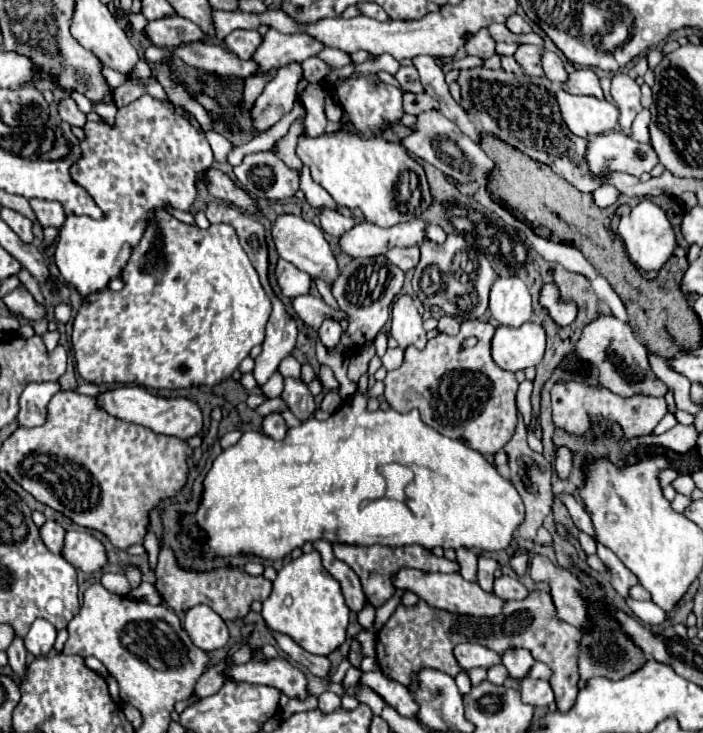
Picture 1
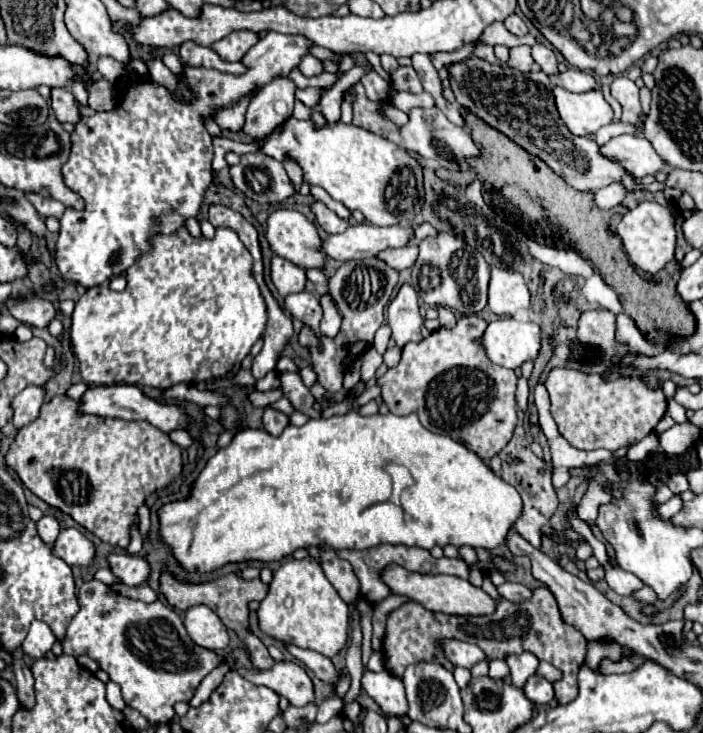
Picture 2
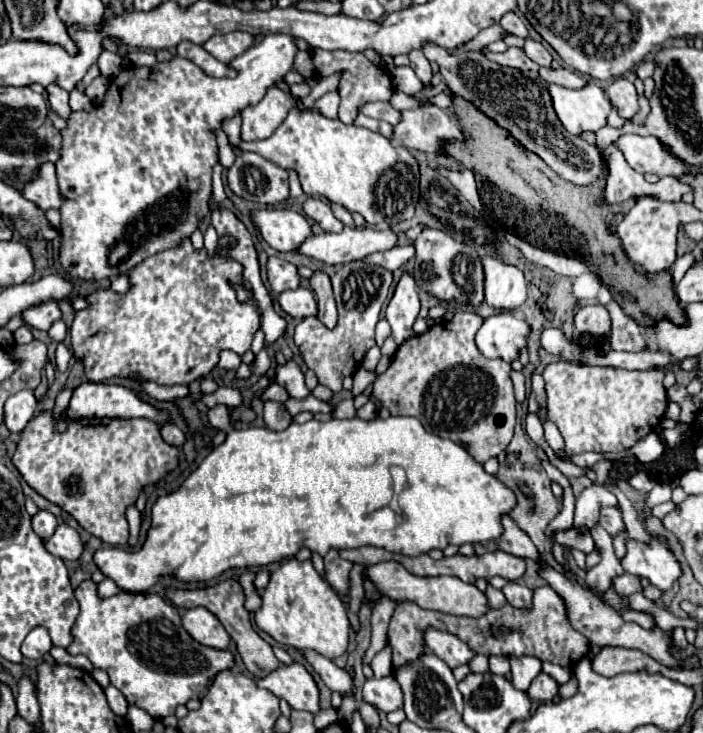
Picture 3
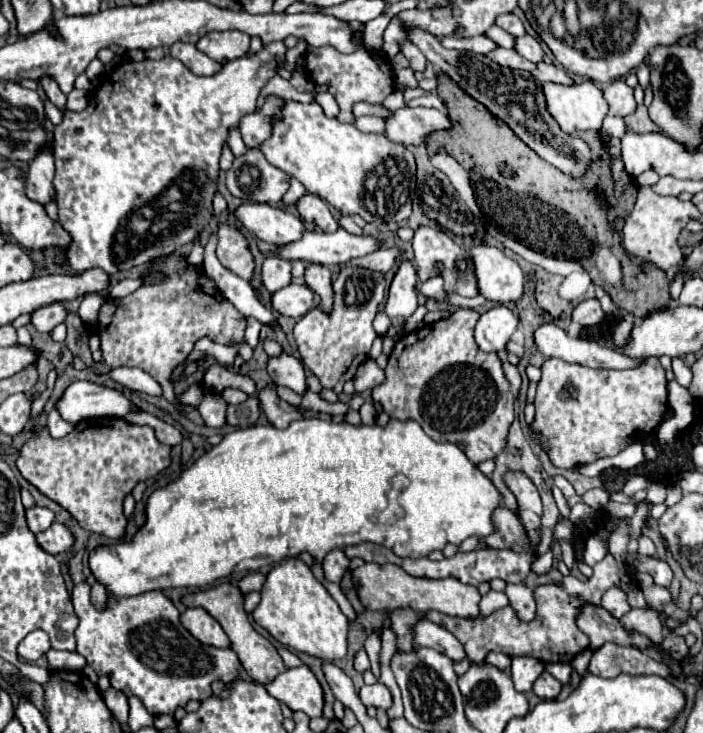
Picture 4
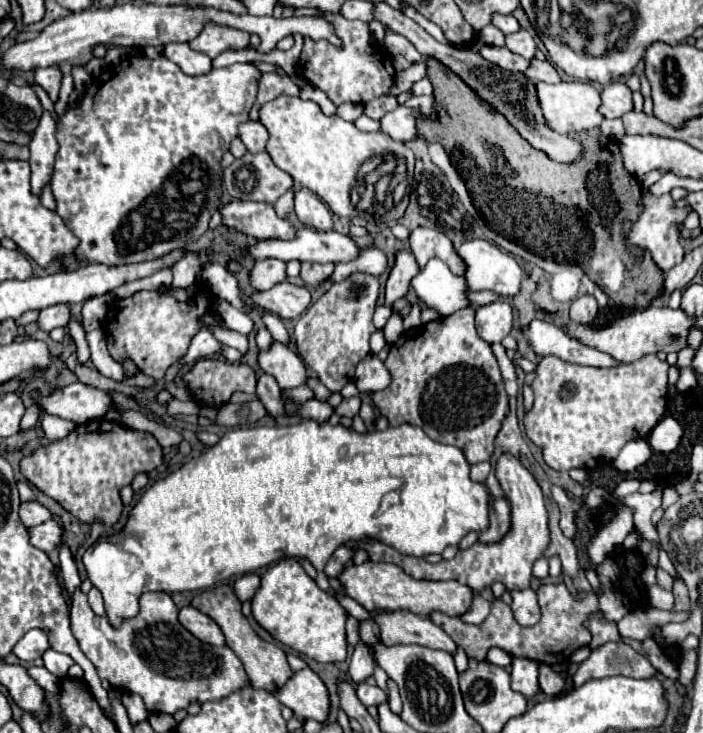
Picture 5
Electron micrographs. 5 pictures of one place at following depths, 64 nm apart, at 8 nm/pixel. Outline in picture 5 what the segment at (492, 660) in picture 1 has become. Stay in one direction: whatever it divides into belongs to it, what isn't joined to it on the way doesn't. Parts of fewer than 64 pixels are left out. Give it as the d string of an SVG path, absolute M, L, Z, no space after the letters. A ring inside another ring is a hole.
M394 610L394 612L380 612L374 616L374 622L380 626L382 642L392 644L418 644L426 648L446 650L454 654L456 644L454 640L436 624L430 622L426 616L412 614L408 610Z

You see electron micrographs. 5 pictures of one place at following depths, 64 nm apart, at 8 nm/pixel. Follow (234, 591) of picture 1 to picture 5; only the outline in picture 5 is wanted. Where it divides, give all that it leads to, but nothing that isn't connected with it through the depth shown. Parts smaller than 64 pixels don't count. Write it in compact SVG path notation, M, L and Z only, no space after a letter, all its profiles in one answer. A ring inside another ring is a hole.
M222 584L222 586L216 586L216 588L196 594L192 600L192 606L198 608L200 612L204 612L206 616L210 616L220 626L220 630L226 636L226 646L230 646L238 654L238 658L242 660L252 688L276 692L276 688L280 688L280 684L284 684L284 680L288 680L288 676L292 676L292 668L288 664L286 652L270 642L262 640L252 630L252 626L248 624L248 620L240 612L240 606L242 606L240 600L234 596L234 590L228 584Z

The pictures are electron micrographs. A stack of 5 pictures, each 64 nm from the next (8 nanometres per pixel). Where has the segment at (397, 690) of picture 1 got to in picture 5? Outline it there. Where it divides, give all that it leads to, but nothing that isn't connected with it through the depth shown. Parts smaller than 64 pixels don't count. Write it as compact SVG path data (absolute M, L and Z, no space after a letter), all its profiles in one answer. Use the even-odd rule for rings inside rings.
M362 682L358 688L356 688L356 696L358 700L368 708L368 706L378 706L380 702L386 700L386 694L378 688L378 686L370 686L366 682Z

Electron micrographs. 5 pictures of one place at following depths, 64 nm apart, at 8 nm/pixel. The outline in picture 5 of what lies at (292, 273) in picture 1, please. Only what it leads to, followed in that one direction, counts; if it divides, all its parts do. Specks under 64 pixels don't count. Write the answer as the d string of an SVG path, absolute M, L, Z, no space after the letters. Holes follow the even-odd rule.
M258 260L250 270L250 286L256 290L268 290L286 280L286 264L282 260Z

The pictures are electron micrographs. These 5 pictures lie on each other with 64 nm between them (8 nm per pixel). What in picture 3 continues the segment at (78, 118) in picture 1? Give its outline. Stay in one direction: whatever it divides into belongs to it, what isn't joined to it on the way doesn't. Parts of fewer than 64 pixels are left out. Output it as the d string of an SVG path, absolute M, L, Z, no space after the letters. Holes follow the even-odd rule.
M50 84L46 86L46 92L48 92L48 102L50 102L50 108L62 116L62 118L68 118L68 114L72 112L70 106L68 106L68 92L62 90L60 86L56 84Z

